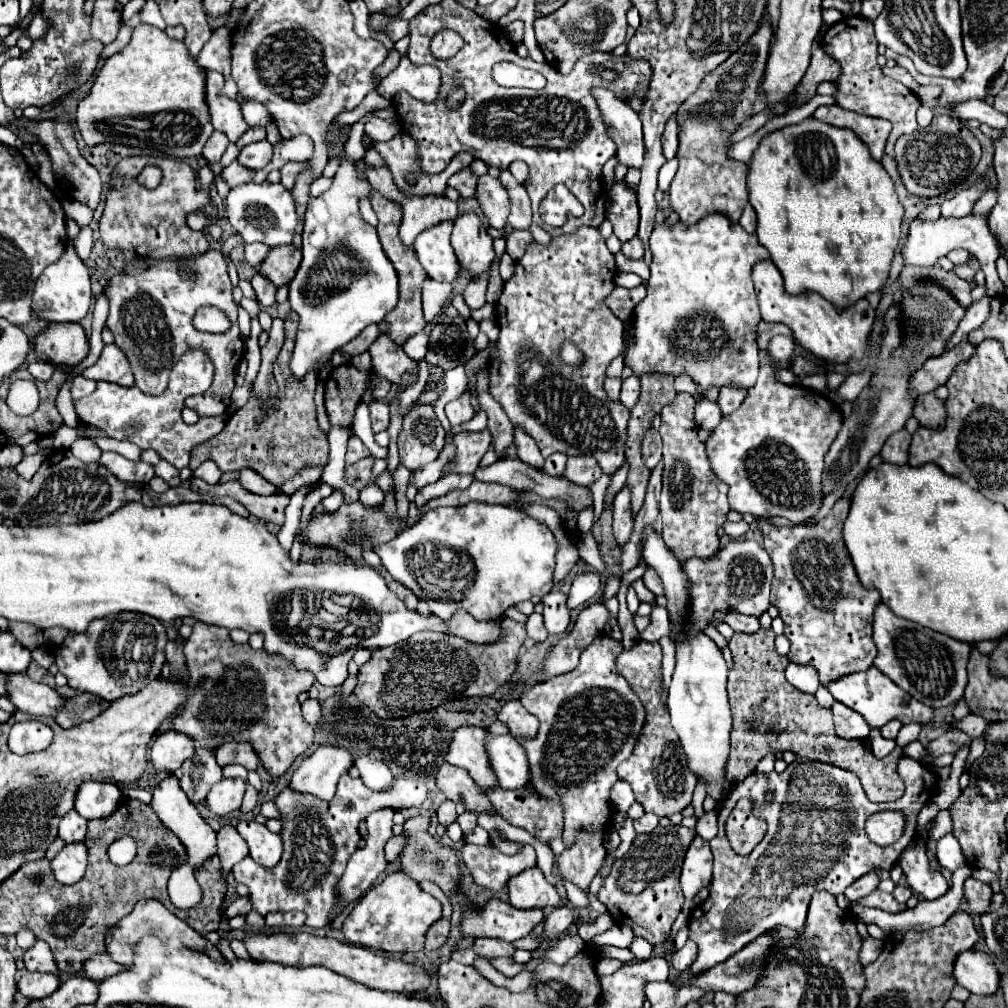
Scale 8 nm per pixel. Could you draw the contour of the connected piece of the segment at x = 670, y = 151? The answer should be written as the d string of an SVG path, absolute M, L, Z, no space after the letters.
M670 118L666 122L662 138L664 138L664 142L662 142L664 156L666 156L666 160L670 160L670 158L676 156L676 148L678 148L678 130L676 130L676 120L674 118Z

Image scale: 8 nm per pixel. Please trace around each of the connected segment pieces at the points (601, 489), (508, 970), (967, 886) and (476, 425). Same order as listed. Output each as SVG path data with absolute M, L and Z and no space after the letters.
M602 474L601 478L597 480L593 485L590 486L590 490L593 494L593 506L594 506L594 522L598 520L604 510L604 497L606 489L610 485L611 478Z
M496 958L496 960L492 960L492 966L496 970L500 970L508 978L512 978L514 974L518 974L518 972L522 972L526 968L526 964L514 962L514 958Z
M968 878L964 882L964 896L966 896L966 902L970 904L972 914L986 914L992 898L992 888L980 880Z
M478 410L476 416L474 416L470 422L466 422L466 424L460 426L451 427L451 433L455 436L463 431L482 431L484 428L486 428L486 412L484 412L484 410Z

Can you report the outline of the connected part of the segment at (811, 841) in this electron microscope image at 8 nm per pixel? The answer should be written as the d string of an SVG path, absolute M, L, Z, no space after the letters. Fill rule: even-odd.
M796 756L796 760L792 764L788 764L788 768L782 774L776 774L776 772L750 774L746 780L732 784L730 786L732 790L728 792L726 800L720 802L718 834L716 834L716 838L710 840L710 848L714 854L714 874L712 874L712 882L708 886L710 896L708 896L708 900L704 900L700 906L694 908L694 912L690 914L690 922L688 922L688 938L698 944L698 958L690 966L688 972L700 974L700 972L728 960L734 952L742 950L750 940L756 940L760 934L764 934L768 928L772 928L776 924L782 924L792 930L800 930L804 926L808 904L810 904L814 892L826 890L826 892L838 896L846 890L846 886L850 886L860 876L872 872L876 866L890 870L898 862L898 856L902 854L902 850L914 840L916 816L918 816L920 808L934 798L936 788L938 788L936 772L930 766L920 764L918 760L902 756L898 770L906 784L906 792L896 802L886 802L886 804L872 804L870 800L866 800L860 780L852 772L842 770L838 766L822 764L822 762L802 760L802 756ZM768 790L774 792L774 802L770 806L762 806L764 794ZM744 796L752 798L752 812L756 814L756 818L762 818L768 824L768 830L766 830L762 842L748 856L736 854L730 848L726 832L724 832L724 822L726 822L728 814L732 812L736 802ZM880 810L900 810L906 814L906 830L904 830L902 838L890 846L874 844L864 830L866 820L874 812L880 812Z

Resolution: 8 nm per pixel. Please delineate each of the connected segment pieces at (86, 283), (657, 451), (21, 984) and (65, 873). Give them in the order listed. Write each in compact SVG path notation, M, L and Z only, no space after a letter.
M68 244L62 260L50 264L36 282L32 296L32 310L48 322L80 322L90 308L90 276L84 262L76 256L72 244Z
M648 430L642 440L642 462L652 470L662 456L662 440L658 432Z
M26 972L18 980L18 990L30 1000L50 996L50 992L54 992L58 986L60 986L58 976L46 974L46 972Z
M72 842L62 848L62 852L52 860L52 872L60 884L78 882L88 866L88 850L84 842Z

